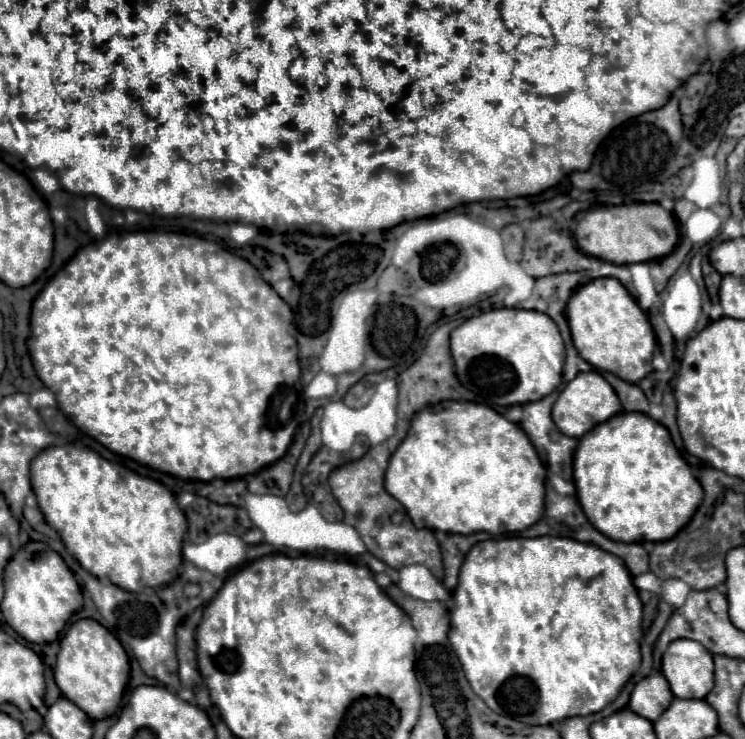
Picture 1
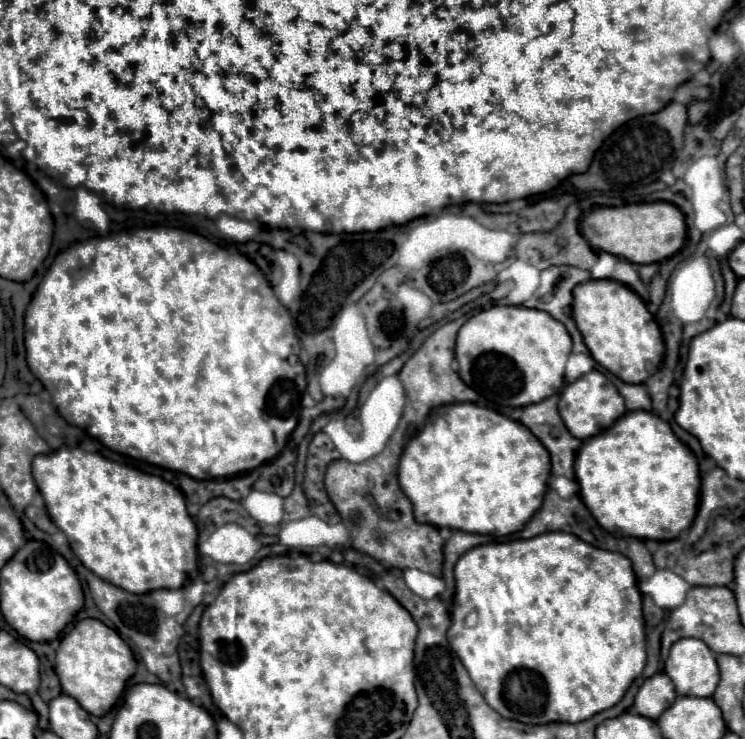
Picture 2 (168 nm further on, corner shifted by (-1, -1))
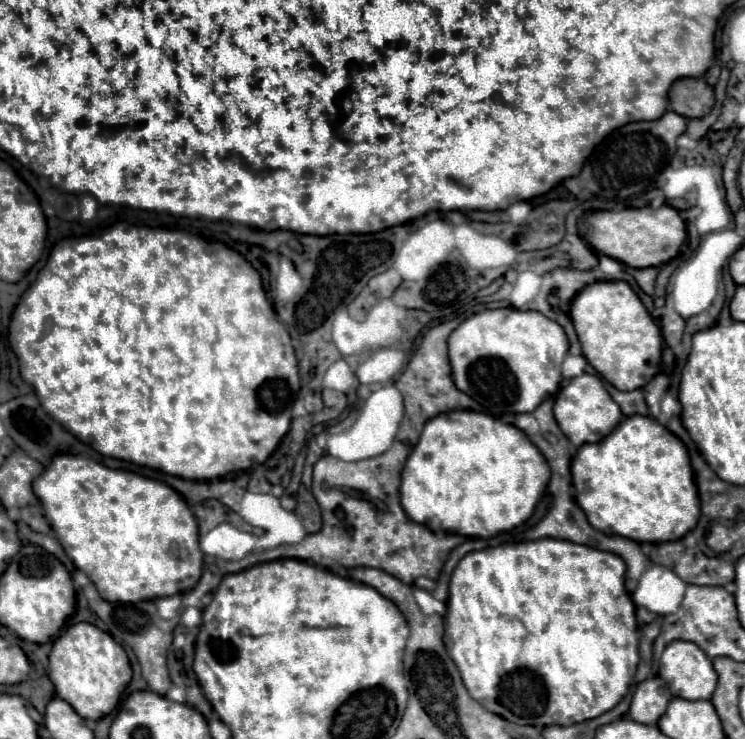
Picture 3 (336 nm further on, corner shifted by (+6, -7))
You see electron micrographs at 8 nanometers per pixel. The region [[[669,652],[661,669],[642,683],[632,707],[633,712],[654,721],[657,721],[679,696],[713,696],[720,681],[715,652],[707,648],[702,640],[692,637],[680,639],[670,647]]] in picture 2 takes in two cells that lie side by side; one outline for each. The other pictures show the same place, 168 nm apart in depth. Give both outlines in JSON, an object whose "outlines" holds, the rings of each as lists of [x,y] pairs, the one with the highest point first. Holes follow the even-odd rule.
{"outlines":[[[[692,637],[678,640],[669,652],[661,669],[672,680],[677,697],[714,695],[720,681],[715,652]]],[[[660,669],[642,683],[636,693],[632,711],[647,719],[657,719],[677,700],[677,692],[670,677]]]]}

